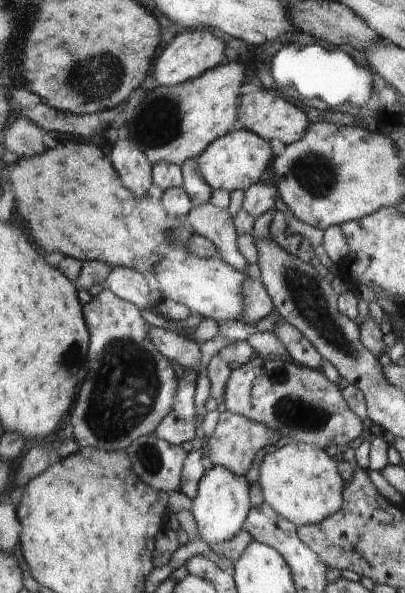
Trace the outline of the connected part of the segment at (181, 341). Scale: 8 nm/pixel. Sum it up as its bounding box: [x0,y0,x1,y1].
[151,327,201,371]

